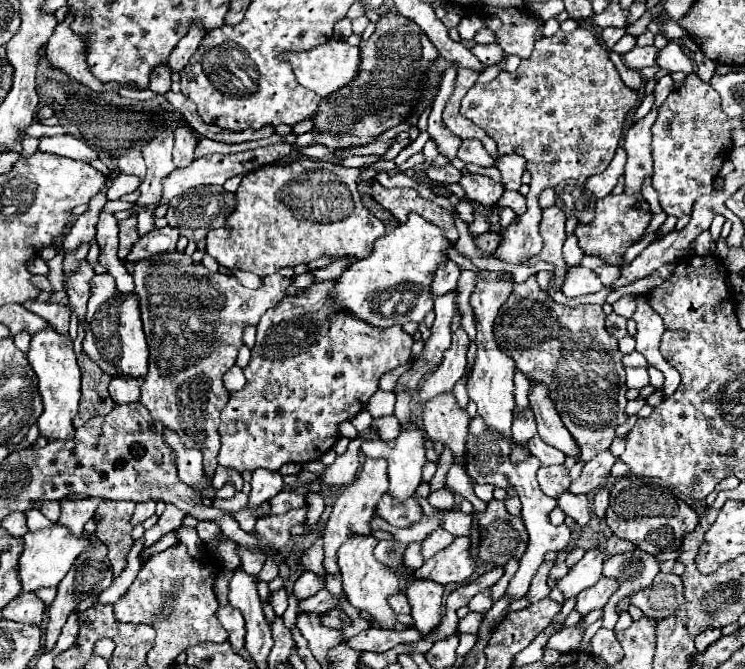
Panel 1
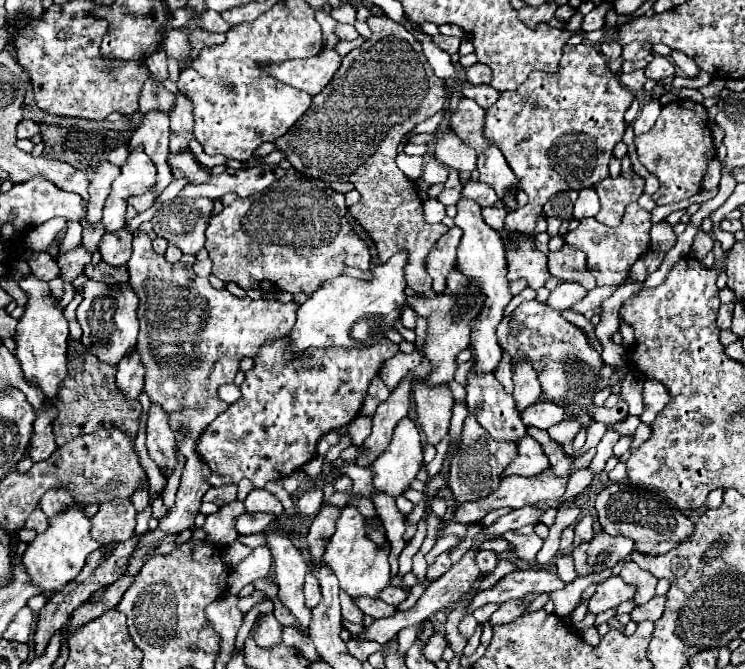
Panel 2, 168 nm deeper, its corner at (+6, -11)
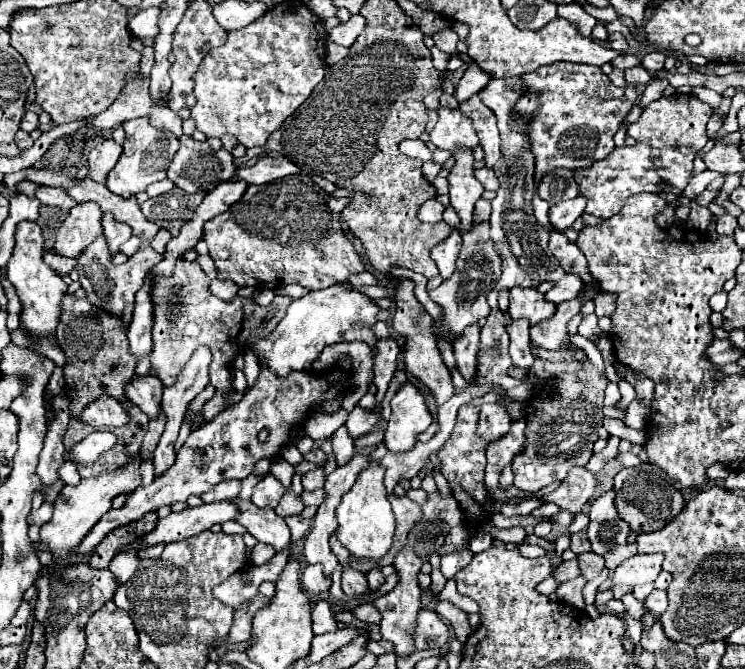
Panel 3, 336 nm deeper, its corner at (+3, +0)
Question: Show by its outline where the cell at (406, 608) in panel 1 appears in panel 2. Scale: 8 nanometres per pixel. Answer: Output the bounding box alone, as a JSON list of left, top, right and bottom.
[353,596,395,618]

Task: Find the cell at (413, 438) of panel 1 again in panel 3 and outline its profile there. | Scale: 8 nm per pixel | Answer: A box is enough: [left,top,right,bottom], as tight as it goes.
[384,383,432,453]

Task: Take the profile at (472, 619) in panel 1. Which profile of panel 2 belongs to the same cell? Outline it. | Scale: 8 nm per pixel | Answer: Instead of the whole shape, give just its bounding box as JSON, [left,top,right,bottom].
[491,600,529,626]

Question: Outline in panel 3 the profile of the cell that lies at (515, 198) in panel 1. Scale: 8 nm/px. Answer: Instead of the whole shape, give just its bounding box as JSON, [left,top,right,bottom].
[474,199,490,223]

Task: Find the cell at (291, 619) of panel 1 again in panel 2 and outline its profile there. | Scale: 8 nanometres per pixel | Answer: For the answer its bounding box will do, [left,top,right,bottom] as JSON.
[245,490,283,516]

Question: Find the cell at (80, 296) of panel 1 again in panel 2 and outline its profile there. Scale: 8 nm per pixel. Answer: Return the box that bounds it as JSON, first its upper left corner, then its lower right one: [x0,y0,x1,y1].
[57,244,91,282]

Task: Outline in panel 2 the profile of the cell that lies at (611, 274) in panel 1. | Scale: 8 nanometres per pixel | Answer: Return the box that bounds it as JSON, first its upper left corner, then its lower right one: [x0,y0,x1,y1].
[549,244,595,290]

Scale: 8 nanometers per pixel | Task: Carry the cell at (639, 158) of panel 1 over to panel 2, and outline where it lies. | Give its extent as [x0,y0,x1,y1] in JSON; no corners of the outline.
[633,98,661,134]

